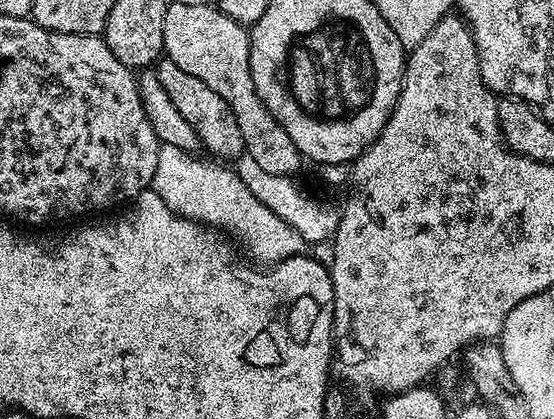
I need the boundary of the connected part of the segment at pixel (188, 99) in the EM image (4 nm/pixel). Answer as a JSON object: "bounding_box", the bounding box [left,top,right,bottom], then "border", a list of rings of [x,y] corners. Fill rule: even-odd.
{"bounding_box":[155,60,245,160],"border":[[[169,60],[161,61],[155,67],[155,71],[158,80],[162,80],[162,88],[166,88],[174,108],[182,112],[182,120],[186,120],[186,124],[194,128],[194,132],[200,137],[201,147],[205,151],[208,149],[213,154],[209,154],[213,159],[236,160],[245,153],[241,129],[238,128],[238,123],[234,120],[234,113],[226,100],[218,96],[209,85],[198,80],[197,76],[190,76]]]}

